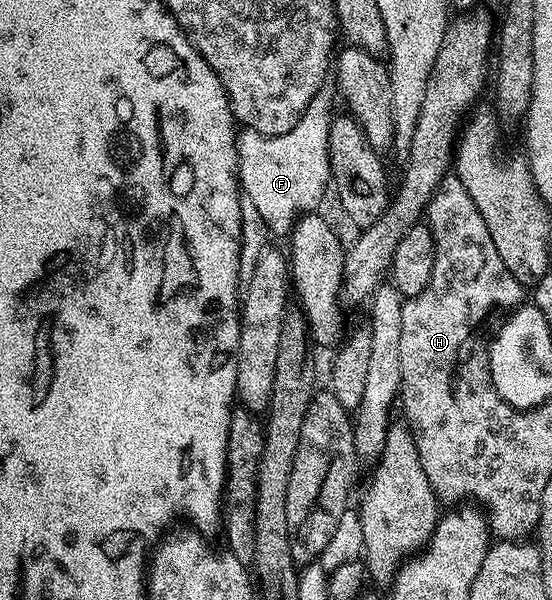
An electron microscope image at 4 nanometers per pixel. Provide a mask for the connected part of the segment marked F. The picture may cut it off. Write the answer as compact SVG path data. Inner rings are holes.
M329 76L310 100L310 106L303 111L302 118L286 134L268 136L245 127L237 133L237 179L241 191L253 200L269 233L275 237L287 237L303 213L321 207L319 204L331 181L329 130L337 98L335 79Z

